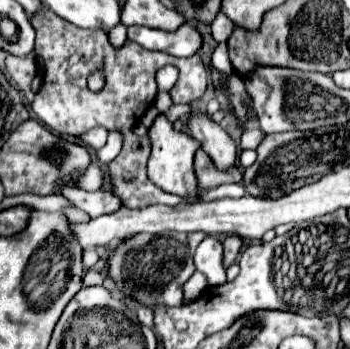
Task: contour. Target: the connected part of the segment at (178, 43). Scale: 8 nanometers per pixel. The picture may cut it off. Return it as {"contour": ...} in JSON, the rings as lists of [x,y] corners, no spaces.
{"contour":[[[182,23],[172,33],[148,29],[148,27],[128,27],[128,39],[140,43],[146,49],[164,51],[174,57],[194,55],[202,47],[202,33],[190,23]]]}

